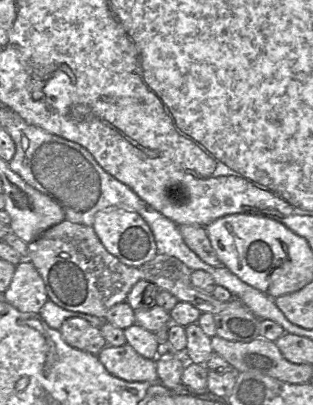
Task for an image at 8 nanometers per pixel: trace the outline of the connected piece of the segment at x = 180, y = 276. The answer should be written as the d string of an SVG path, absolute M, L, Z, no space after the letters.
M157 253L140 268L144 280L156 284L180 302L190 303L202 313L218 314L229 307L243 305L237 298L219 301L212 294L196 289L190 280L193 270L175 257Z

